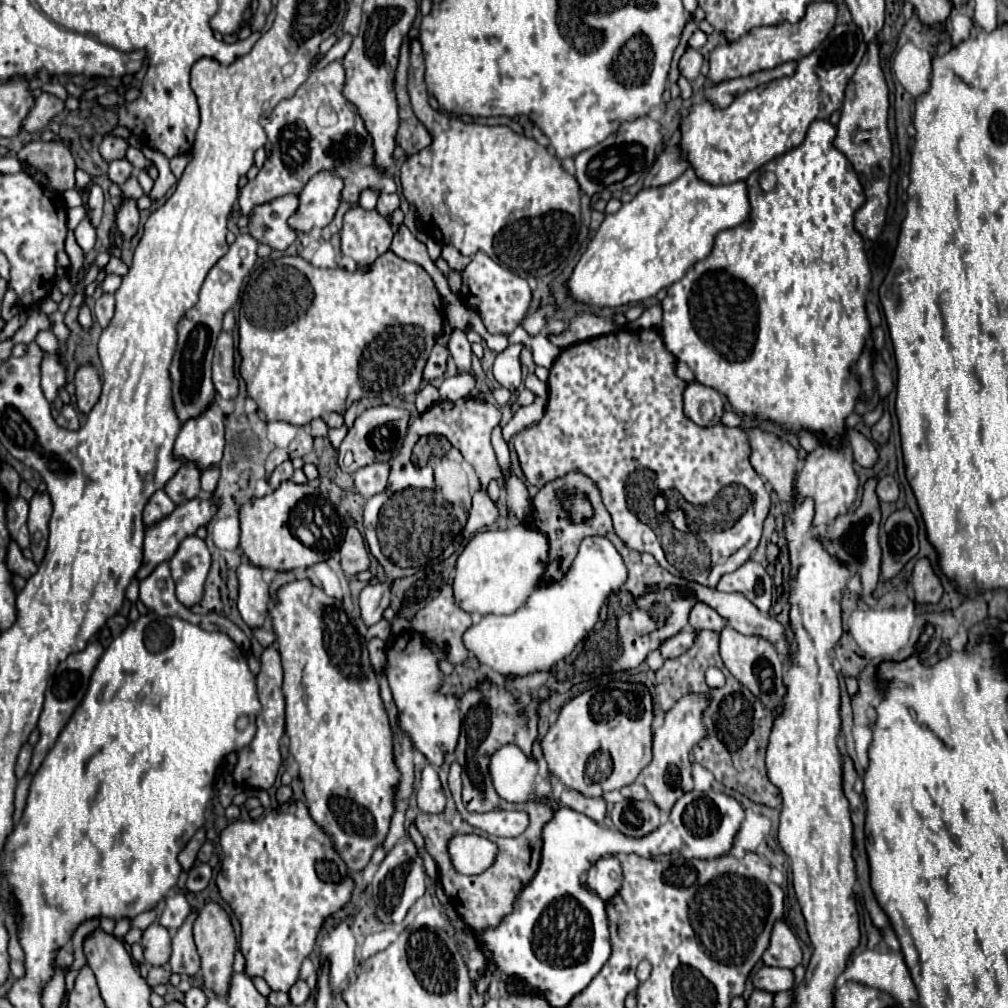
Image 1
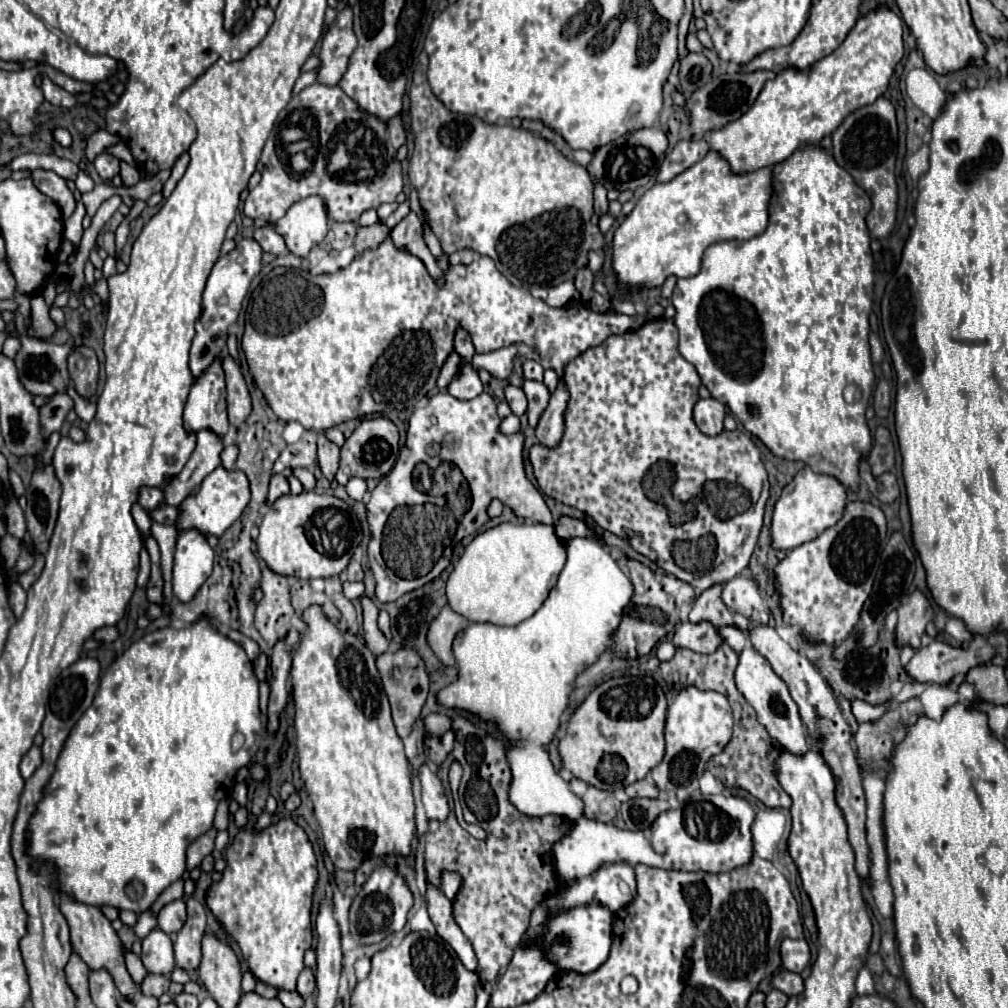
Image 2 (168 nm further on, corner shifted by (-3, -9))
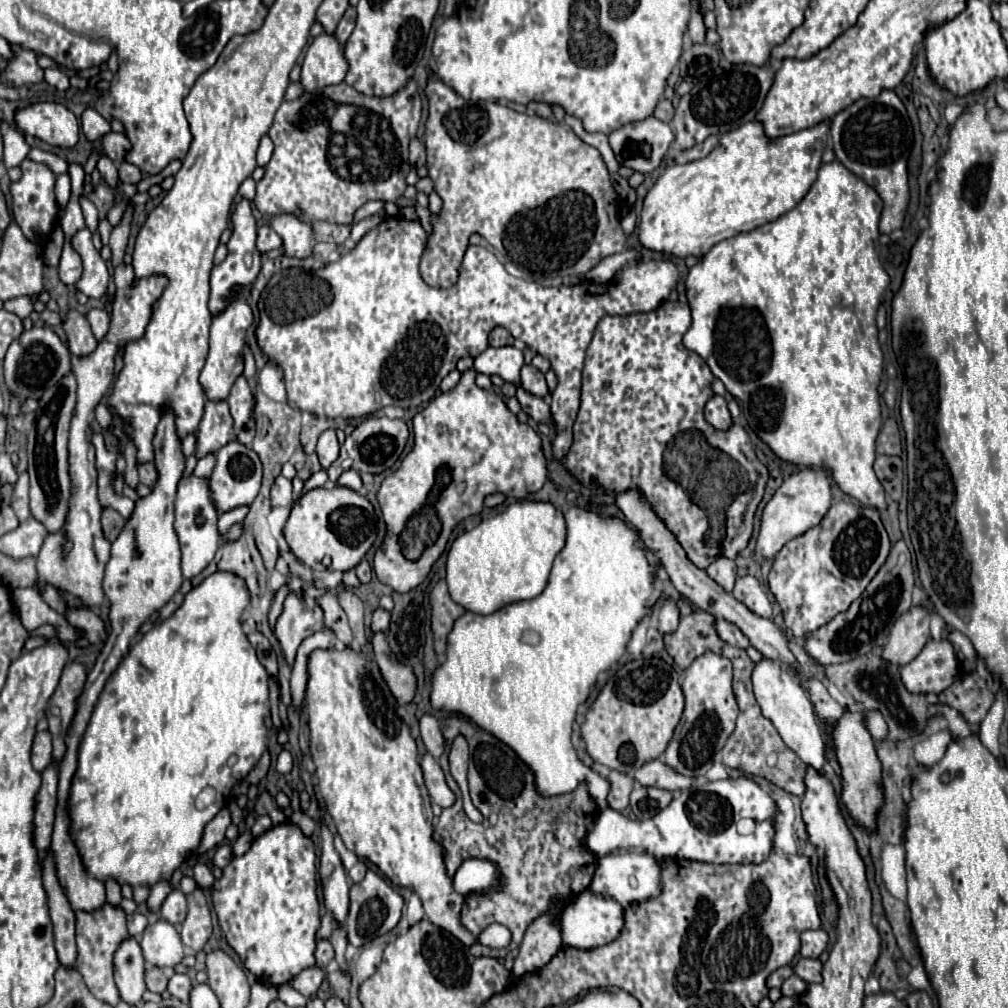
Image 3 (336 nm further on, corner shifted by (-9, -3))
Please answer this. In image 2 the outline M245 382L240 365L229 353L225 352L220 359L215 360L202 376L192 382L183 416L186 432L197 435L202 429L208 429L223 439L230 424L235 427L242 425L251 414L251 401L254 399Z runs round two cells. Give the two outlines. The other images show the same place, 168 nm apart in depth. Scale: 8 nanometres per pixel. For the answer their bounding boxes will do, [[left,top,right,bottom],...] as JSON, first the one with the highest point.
[[221,352,254,427],[183,358,230,439]]

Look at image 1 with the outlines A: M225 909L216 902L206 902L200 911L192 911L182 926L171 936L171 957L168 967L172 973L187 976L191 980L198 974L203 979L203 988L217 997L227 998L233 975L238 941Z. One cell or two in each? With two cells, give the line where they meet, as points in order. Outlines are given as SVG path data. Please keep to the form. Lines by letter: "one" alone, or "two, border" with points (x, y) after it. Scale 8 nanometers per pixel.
A: two, border (197, 912), (192, 926), (192, 937), (200, 960), (198, 969), (200, 973)

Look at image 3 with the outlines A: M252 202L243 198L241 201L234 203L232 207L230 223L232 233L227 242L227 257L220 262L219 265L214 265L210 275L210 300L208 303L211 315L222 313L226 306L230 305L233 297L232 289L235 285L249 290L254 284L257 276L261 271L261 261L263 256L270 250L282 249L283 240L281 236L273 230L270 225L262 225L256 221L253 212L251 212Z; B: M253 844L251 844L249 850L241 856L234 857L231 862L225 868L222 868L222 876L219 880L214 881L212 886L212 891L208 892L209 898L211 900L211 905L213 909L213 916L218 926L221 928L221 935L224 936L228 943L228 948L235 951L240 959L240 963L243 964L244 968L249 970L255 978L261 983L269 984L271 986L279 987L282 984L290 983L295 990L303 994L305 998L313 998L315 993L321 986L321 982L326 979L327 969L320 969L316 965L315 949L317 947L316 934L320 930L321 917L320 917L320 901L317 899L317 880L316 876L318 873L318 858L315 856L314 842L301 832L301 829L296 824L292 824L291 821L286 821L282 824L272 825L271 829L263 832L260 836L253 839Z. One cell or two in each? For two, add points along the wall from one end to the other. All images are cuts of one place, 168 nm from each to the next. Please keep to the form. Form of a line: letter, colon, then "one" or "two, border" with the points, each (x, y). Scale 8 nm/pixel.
A: two, border (259, 224), (256, 229), (255, 246), (263, 255)
B: two, border (315, 965), (309, 965), (299, 971), (290, 980), (290, 983)

